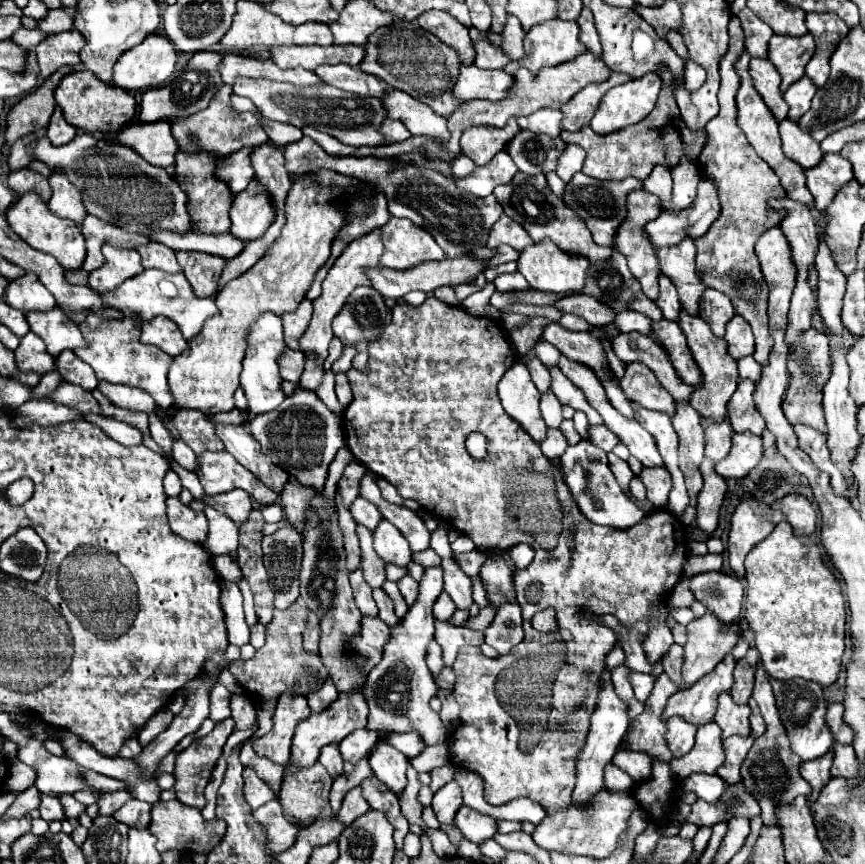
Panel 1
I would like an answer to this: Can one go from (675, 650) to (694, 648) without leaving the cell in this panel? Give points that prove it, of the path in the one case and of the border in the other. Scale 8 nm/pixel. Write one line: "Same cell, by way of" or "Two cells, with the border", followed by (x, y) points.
Two cells, with the border (679, 685), (683, 683), (682, 670), (685, 660), (684, 647)

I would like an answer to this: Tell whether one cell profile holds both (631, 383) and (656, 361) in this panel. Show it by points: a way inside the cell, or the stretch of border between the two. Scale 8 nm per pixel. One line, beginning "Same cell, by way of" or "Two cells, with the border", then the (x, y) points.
Two cells, with the border (627, 364), (632, 362), (646, 364), (654, 372), (660, 384), (670, 392), (674, 400)

